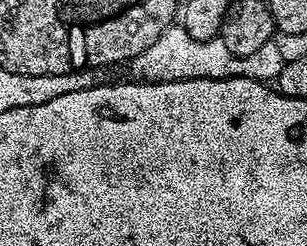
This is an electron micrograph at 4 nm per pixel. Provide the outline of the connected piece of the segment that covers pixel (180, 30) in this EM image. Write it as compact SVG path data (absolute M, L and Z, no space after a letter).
M172 24L156 36L156 41L140 56L131 58L128 63L129 77L140 82L179 82L193 78L251 78L257 82L273 83L286 61L276 48L273 40L265 42L249 56L236 56L224 44L222 37L208 40L195 40L181 24Z

